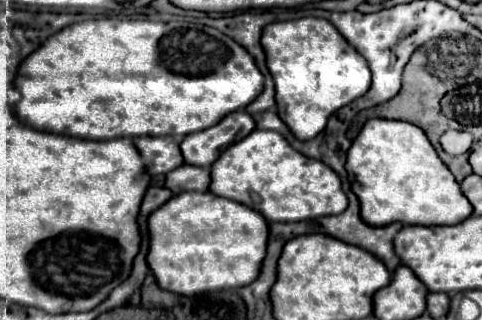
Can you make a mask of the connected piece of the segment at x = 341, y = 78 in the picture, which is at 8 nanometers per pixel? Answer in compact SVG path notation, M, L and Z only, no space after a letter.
M304 17L270 23L262 31L262 49L266 51L266 67L276 85L278 117L298 141L314 139L336 109L362 97L370 87L366 59L326 19Z

